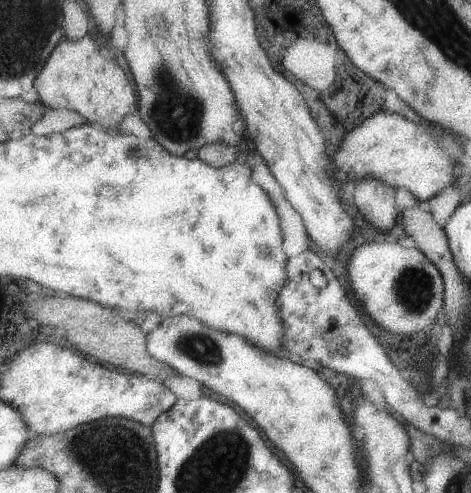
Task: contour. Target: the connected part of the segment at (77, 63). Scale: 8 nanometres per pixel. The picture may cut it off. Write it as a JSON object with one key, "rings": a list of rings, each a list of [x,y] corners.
{"rings":[[[91,34],[77,42],[64,40],[59,43],[41,74],[35,78],[35,88],[44,105],[80,112],[89,123],[100,125],[109,132],[121,130],[123,118],[137,112],[137,94],[131,80],[111,52],[108,56],[101,52],[99,40]]]}

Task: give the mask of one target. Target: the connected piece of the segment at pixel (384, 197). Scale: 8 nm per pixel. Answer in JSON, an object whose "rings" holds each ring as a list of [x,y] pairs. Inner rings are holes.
{"rings":[[[367,176],[359,184],[353,185],[356,188],[354,204],[365,216],[365,220],[369,220],[369,224],[373,222],[387,233],[389,228],[400,222],[401,211],[395,202],[395,188],[373,176]]]}

